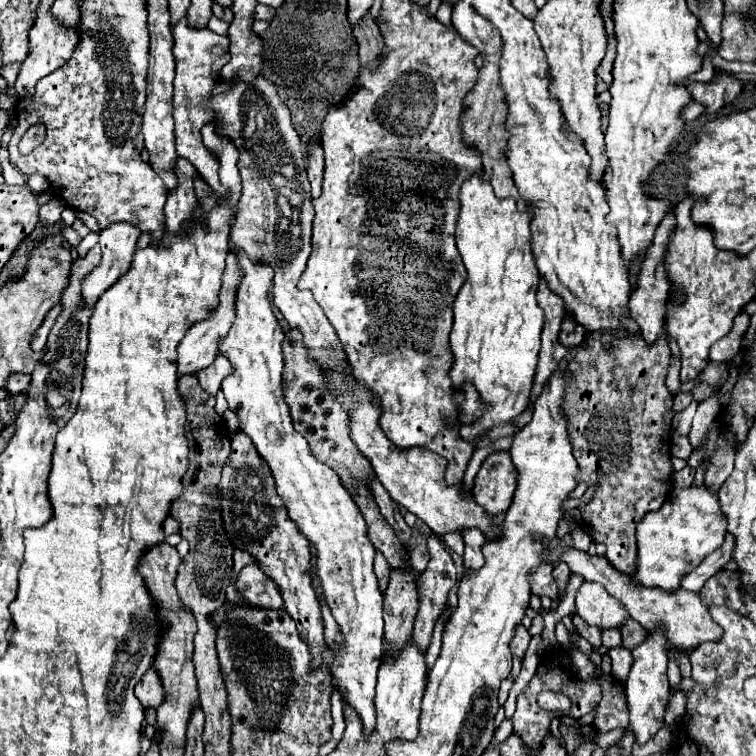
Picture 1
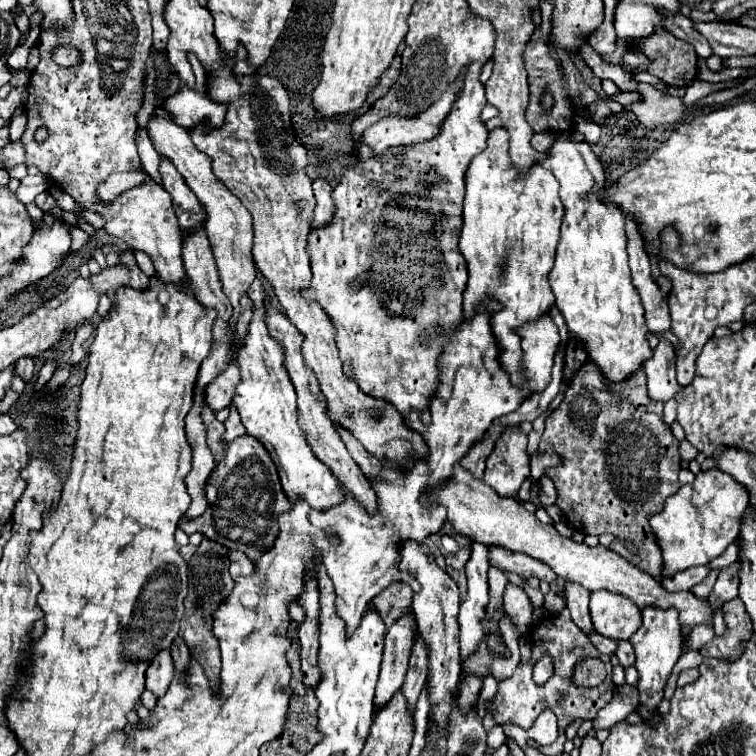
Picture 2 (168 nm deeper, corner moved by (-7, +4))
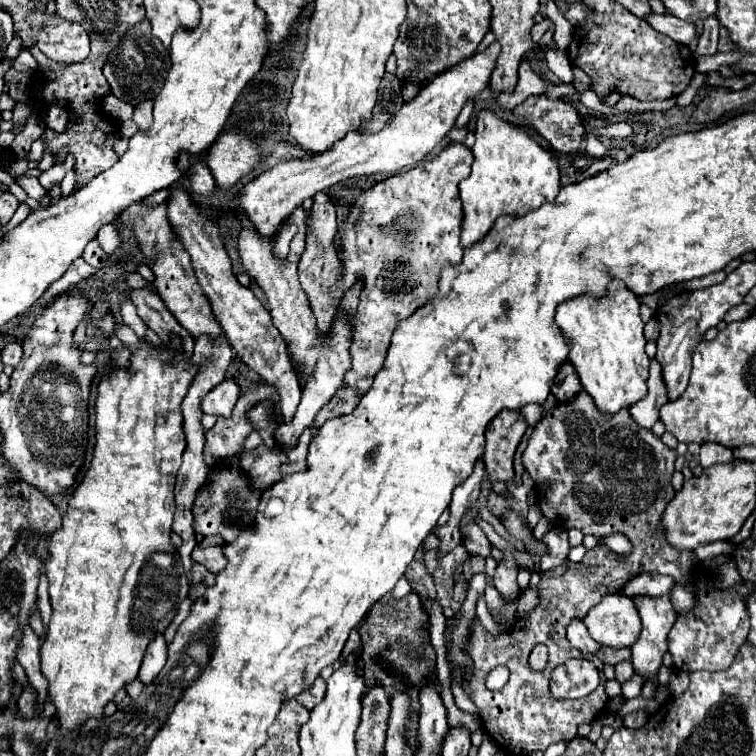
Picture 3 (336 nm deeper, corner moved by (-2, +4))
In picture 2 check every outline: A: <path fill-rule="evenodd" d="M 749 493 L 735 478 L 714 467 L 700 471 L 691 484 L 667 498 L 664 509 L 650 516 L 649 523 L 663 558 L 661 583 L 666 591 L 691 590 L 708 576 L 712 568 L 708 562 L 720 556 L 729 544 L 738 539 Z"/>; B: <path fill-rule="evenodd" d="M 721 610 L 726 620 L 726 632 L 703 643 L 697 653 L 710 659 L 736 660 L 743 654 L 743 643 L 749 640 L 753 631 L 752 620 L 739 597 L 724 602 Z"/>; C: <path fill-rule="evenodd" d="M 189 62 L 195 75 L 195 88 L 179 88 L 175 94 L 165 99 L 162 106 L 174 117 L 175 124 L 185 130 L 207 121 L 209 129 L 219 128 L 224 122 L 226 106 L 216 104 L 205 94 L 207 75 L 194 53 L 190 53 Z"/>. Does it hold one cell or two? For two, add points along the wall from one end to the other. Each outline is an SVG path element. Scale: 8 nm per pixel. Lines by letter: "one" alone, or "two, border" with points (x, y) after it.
A: two, border (707, 564), (688, 567), (673, 575), (661, 577)
B: one
C: one

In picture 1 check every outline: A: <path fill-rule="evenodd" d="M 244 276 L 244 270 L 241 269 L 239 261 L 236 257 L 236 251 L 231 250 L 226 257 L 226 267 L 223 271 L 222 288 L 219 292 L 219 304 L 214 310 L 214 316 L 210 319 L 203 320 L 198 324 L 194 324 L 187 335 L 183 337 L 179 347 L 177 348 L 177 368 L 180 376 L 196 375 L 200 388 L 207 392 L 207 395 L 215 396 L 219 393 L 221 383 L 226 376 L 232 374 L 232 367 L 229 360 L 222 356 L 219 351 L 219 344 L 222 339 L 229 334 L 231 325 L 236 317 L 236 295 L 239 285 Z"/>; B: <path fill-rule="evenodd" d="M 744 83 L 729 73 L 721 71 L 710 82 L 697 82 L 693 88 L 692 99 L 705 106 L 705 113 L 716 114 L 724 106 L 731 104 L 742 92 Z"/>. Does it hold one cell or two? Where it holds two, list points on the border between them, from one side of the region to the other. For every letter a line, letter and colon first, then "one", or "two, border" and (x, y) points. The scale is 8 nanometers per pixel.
A: two, border (219, 352), (211, 363), (194, 373)
B: one

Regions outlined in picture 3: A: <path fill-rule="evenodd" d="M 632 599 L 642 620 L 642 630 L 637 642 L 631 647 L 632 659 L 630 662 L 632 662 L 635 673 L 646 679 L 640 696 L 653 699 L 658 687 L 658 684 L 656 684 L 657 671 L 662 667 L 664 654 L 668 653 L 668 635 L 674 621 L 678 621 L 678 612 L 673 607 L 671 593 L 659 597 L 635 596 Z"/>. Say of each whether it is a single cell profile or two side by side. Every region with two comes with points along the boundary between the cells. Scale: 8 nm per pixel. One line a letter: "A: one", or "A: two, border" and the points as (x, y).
A: one

